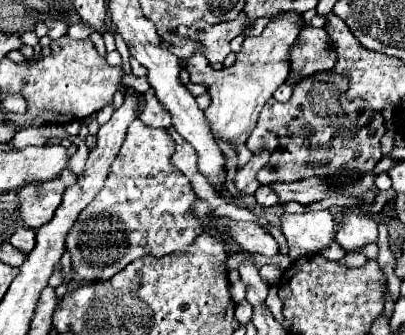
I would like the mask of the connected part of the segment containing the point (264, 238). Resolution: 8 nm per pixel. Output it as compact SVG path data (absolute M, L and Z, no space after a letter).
M217 217L215 227L221 235L227 235L243 251L261 253L267 257L271 257L279 251L277 241L257 223L243 223L243 221L235 221L231 217Z

